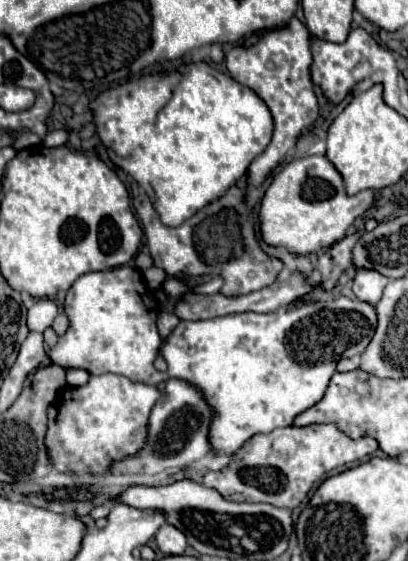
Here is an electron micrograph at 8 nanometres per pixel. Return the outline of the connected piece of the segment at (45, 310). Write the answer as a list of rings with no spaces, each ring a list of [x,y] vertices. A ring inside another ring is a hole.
[[[48,298],[38,300],[28,310],[28,328],[32,332],[44,332],[46,328],[52,326],[56,316],[58,316],[58,308],[56,308],[56,304],[52,300],[48,300]]]

